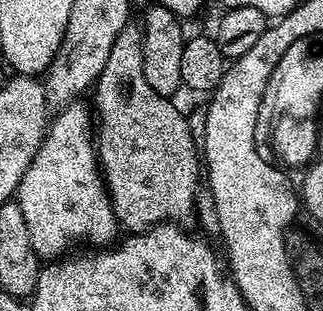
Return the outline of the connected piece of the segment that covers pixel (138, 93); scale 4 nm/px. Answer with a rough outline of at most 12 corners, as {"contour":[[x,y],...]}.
{"contour":[[123,28],[96,79],[94,143],[116,223],[184,222],[202,188],[188,116]]}

